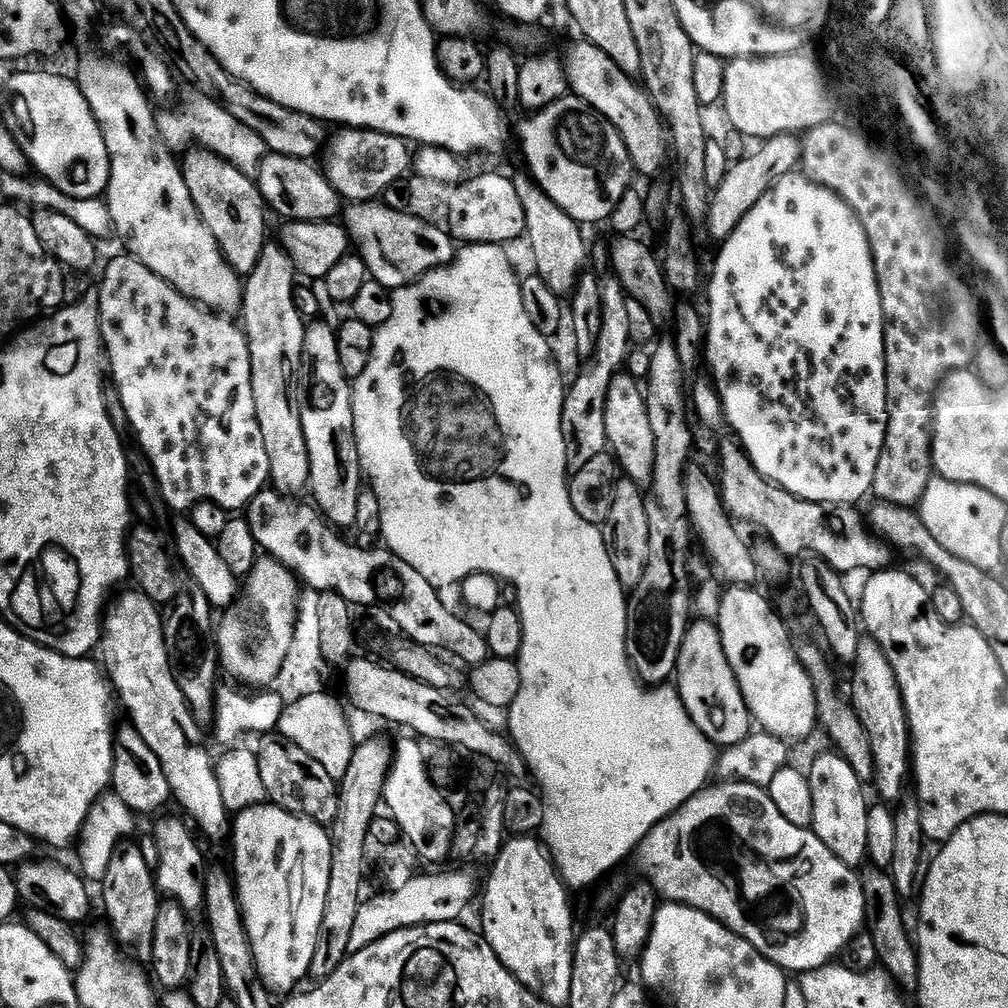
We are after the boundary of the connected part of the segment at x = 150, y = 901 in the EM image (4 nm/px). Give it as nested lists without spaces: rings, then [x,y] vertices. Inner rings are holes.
[[[139,850],[125,851],[114,858],[112,872],[104,876],[104,895],[98,898],[98,904],[104,907],[108,915],[107,927],[117,944],[125,949],[135,944],[151,945],[156,915],[162,905],[160,900],[156,901],[156,896],[158,889],[154,883],[153,869]],[[128,868],[139,869],[139,872],[128,872]]]

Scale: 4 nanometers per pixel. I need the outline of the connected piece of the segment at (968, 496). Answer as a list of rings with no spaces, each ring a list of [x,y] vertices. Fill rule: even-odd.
[[[941,478],[929,479],[924,495],[918,503],[918,520],[924,523],[929,537],[943,546],[952,556],[959,560],[980,562],[984,552],[998,544],[998,523],[992,512],[987,512],[989,497],[981,488],[973,484],[956,484]]]

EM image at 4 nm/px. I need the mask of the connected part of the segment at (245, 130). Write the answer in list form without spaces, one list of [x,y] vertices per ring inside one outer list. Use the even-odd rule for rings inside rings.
[[[190,93],[186,98],[186,108],[182,114],[178,108],[166,109],[153,113],[153,126],[157,139],[165,147],[176,148],[182,144],[196,141],[203,149],[217,155],[241,173],[250,176],[258,168],[260,161],[266,154],[266,147],[262,135],[255,127],[248,127],[240,122],[235,113],[232,113],[225,105],[217,99],[210,99],[200,93]]]

